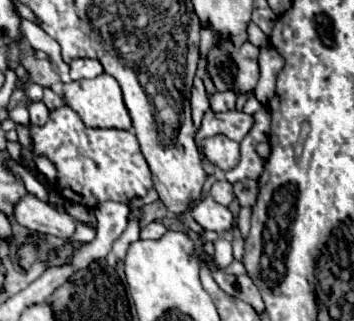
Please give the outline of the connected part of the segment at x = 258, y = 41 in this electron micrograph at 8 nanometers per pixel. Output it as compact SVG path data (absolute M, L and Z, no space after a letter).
M249 23L247 25L247 39L253 45L257 45L257 47L265 47L267 45L267 35L255 23Z

